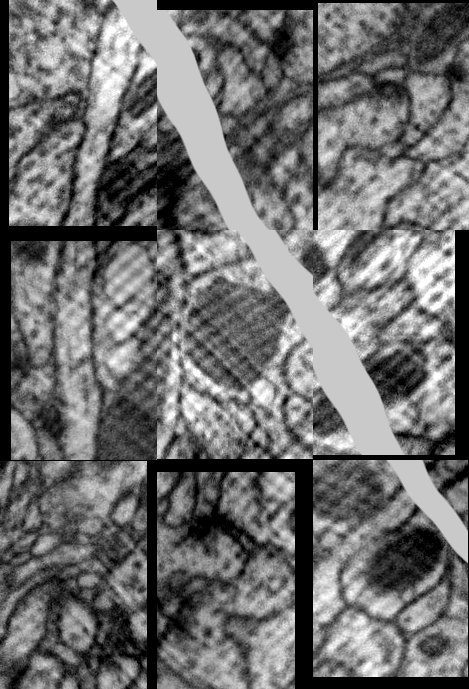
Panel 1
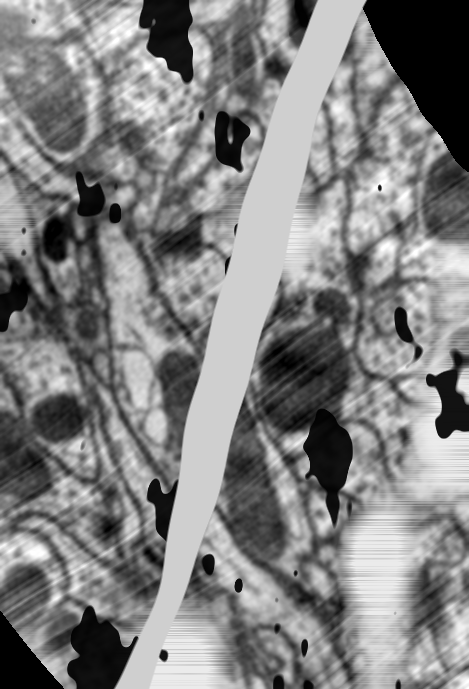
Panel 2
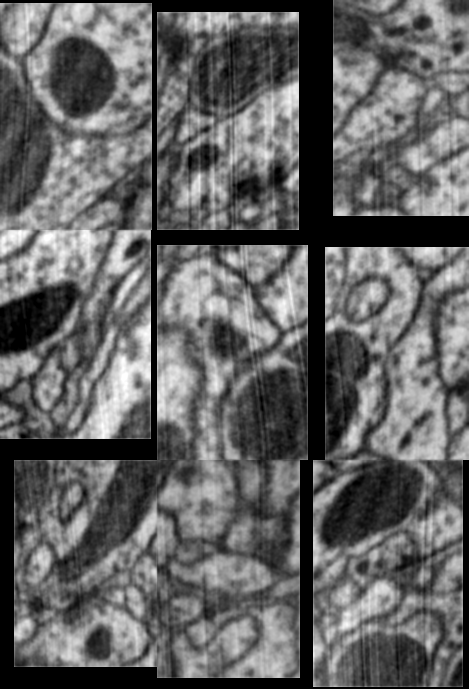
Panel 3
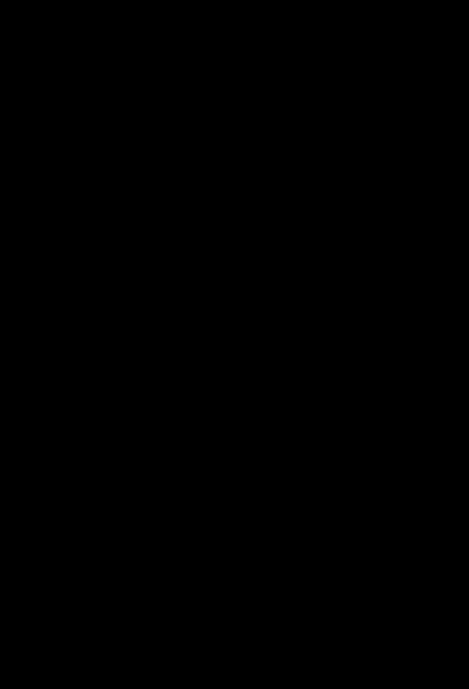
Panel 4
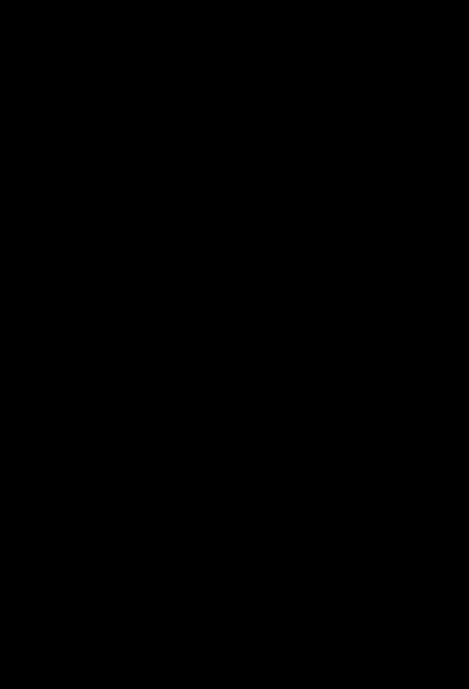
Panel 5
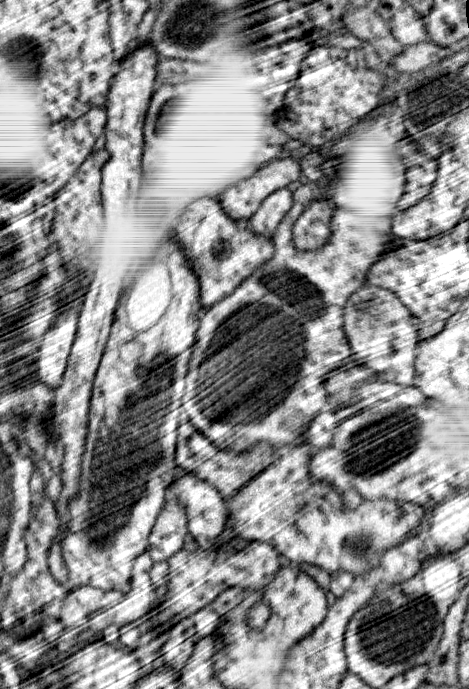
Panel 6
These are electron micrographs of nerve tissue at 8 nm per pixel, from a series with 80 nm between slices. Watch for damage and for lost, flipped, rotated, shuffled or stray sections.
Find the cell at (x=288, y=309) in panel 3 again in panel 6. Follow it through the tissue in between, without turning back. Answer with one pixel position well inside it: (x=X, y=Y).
(x=263, y=222)

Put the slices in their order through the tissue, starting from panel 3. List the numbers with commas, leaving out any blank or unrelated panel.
3, 6, 1, 2

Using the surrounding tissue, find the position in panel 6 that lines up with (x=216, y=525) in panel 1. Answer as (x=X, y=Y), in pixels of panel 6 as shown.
(x=247, y=547)

